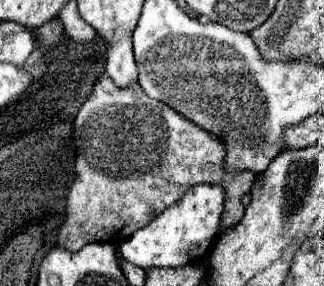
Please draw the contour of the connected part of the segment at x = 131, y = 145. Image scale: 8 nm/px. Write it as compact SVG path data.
M100 71L100 79L94 85L94 91L88 95L74 121L74 137L78 147L76 179L70 185L66 201L66 219L58 233L58 245L64 249L78 251L92 241L120 245L122 241L132 237L134 231L142 229L154 217L158 217L166 207L176 203L180 195L196 183L218 183L226 189L226 209L220 221L222 231L236 225L244 215L242 197L250 191L256 175L226 173L222 169L226 147L216 137L194 125L192 121L182 119L182 115L170 109L166 103L150 99L140 85L120 89L114 85L114 81L108 77L106 71Z

